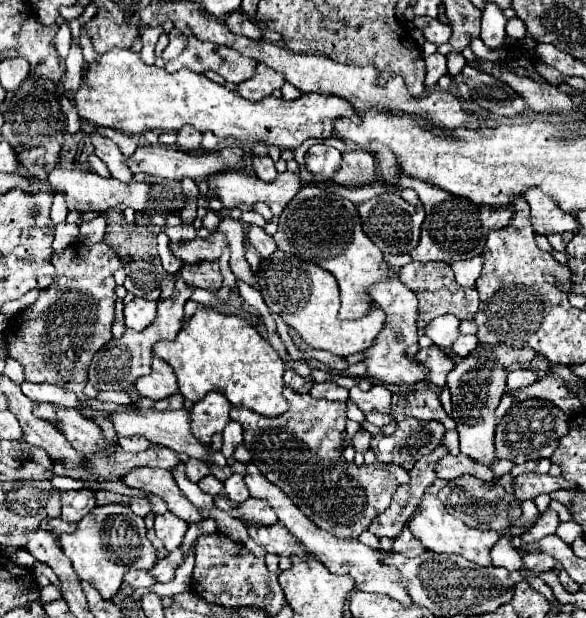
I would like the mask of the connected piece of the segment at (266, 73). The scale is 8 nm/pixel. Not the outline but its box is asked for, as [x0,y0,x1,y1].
[238,63,286,101]

